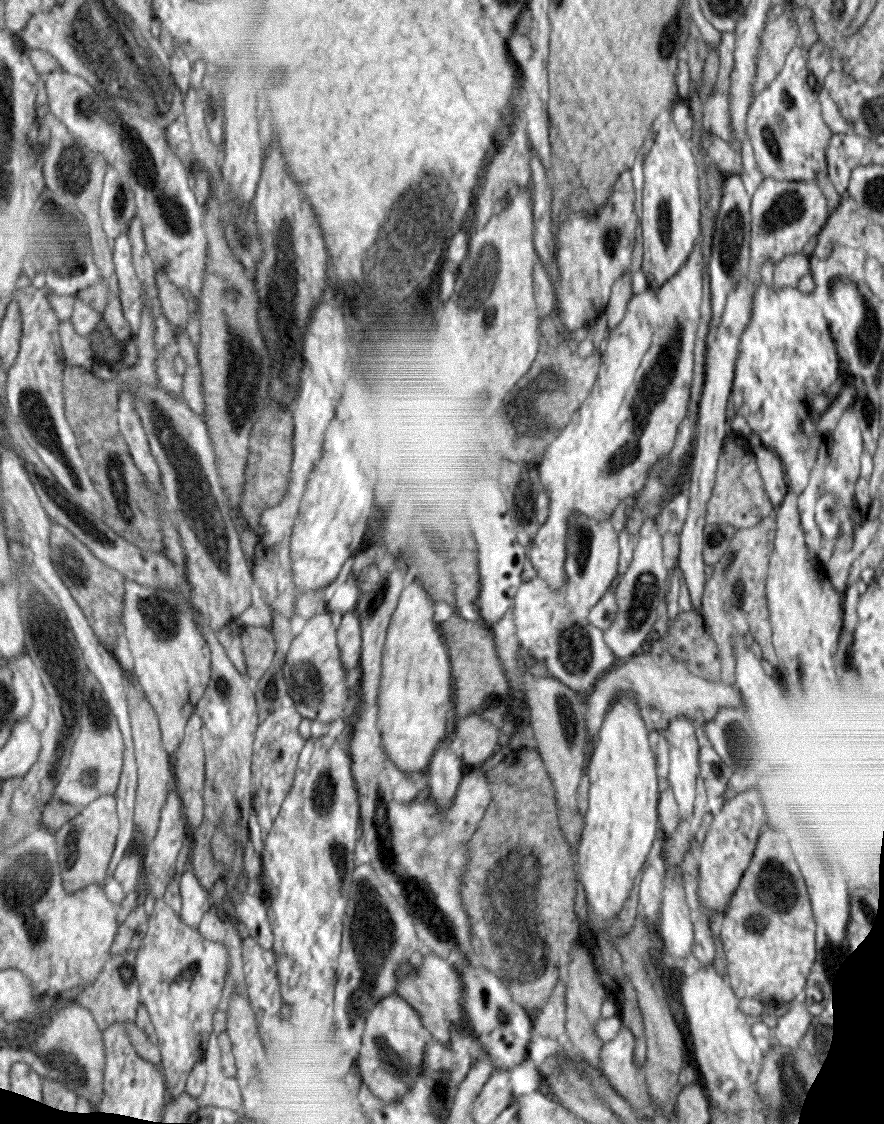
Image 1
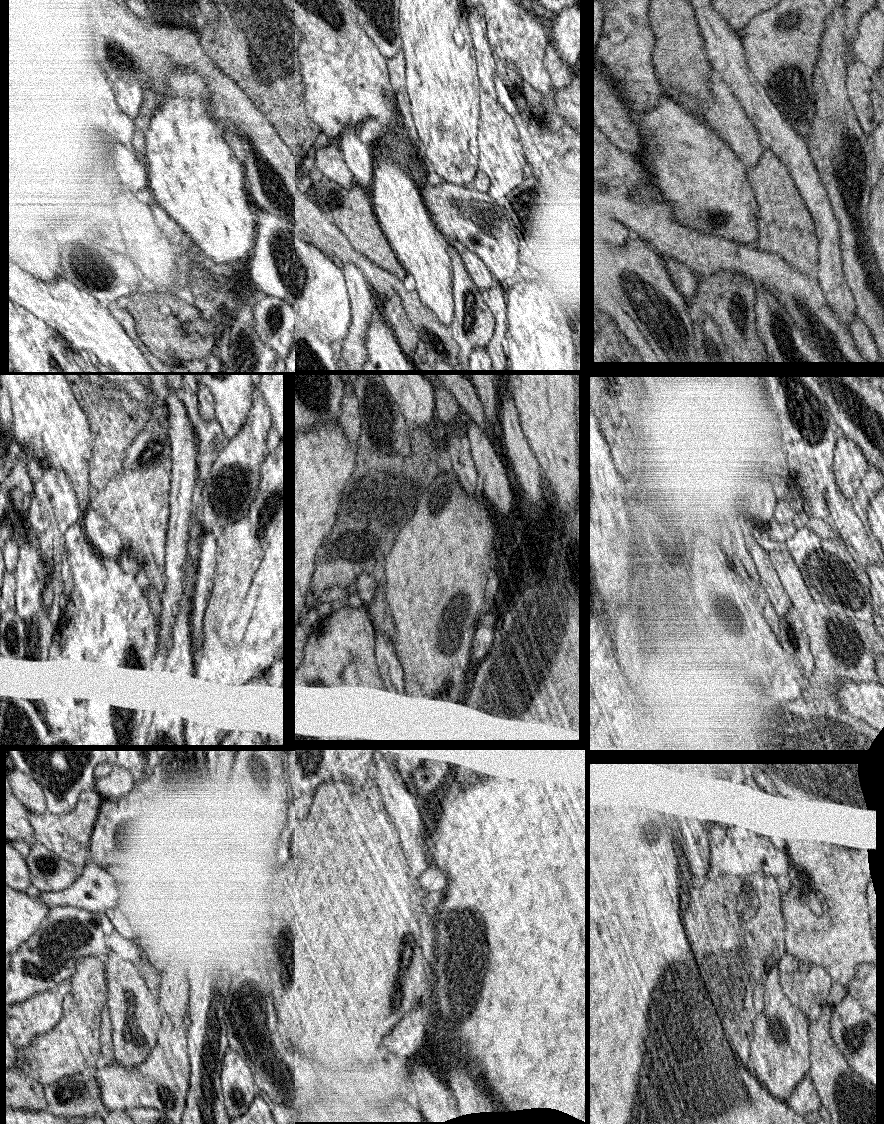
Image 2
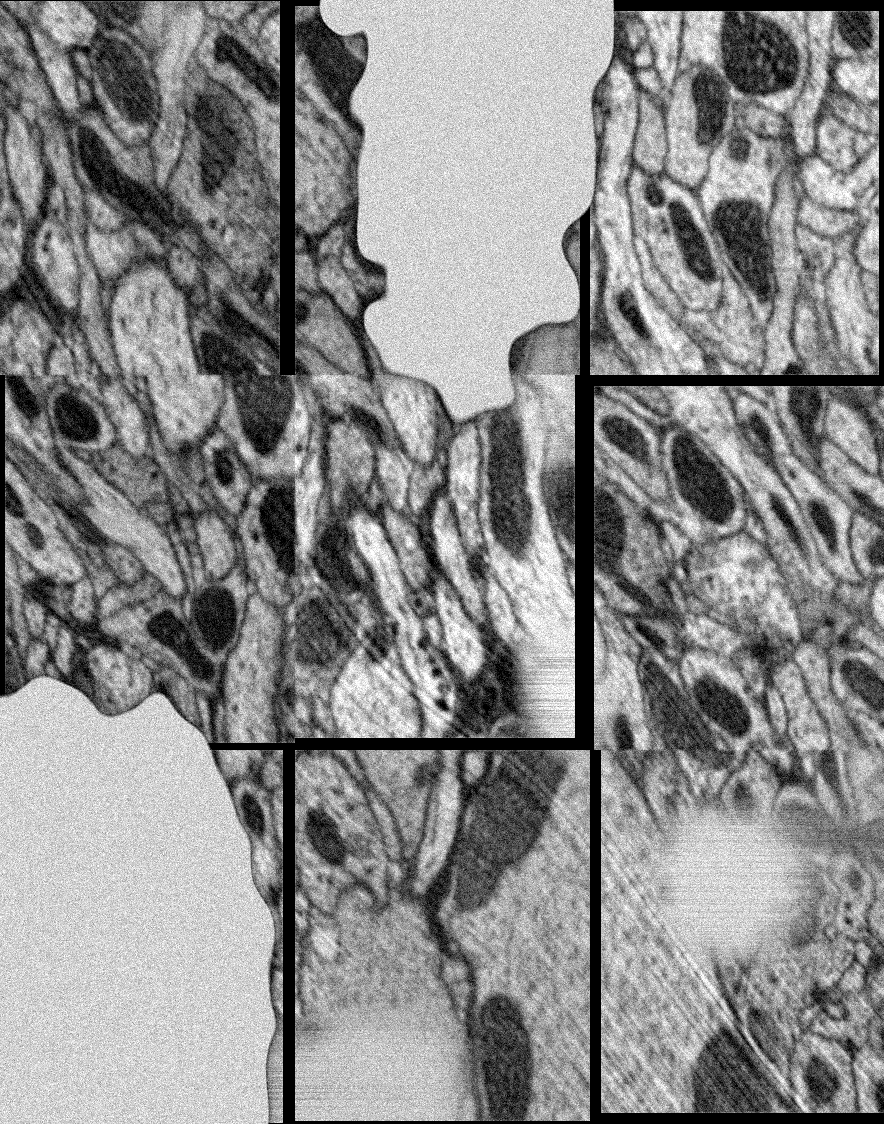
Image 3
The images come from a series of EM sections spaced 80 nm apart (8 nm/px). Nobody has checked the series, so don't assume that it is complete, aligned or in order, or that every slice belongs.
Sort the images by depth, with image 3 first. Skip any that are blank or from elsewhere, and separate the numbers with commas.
3, 2, 1

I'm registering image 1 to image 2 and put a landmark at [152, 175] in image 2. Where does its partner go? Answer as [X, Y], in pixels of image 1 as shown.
[656, 798]

